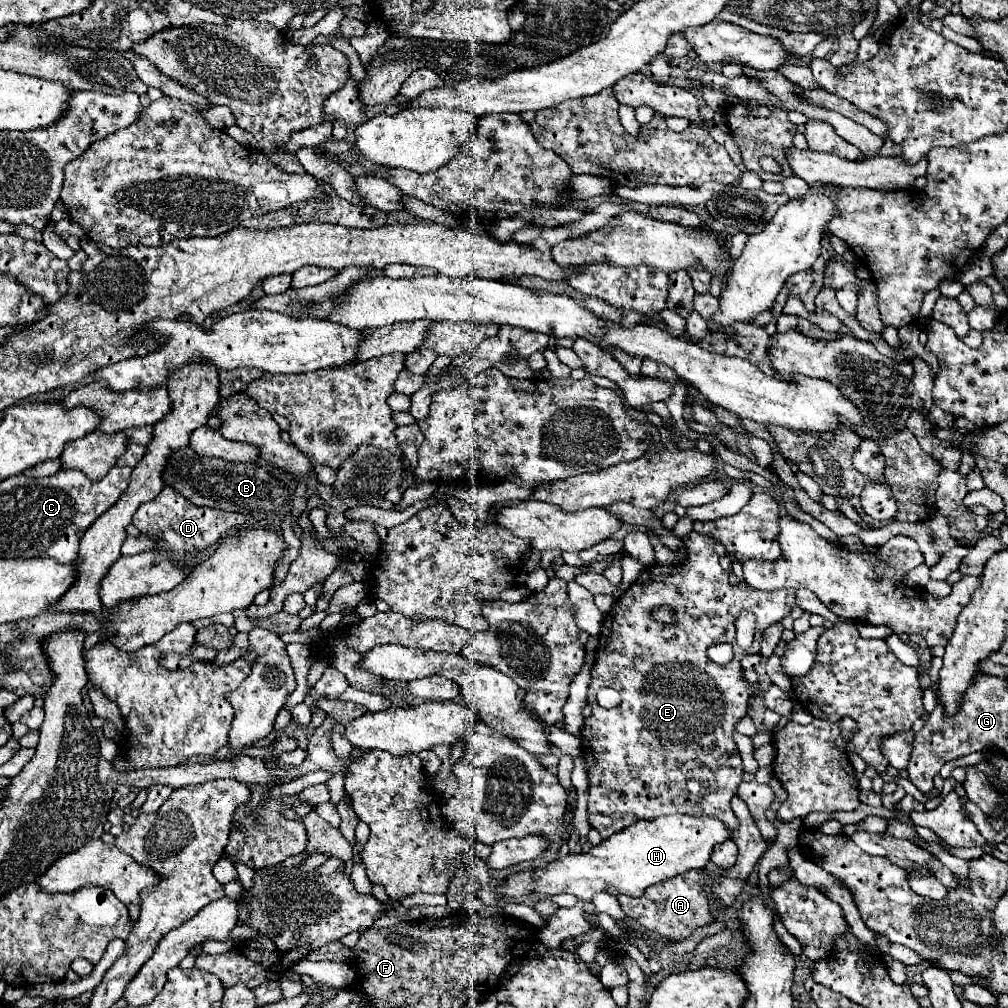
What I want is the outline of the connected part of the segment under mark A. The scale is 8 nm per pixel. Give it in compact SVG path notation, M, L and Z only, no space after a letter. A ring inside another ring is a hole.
M690 870L690 872L680 874L668 882L660 882L660 884L650 886L642 898L618 896L618 902L620 902L626 916L638 920L648 930L654 930L654 932L658 932L666 938L672 938L672 940L684 940L696 928L712 922L710 902L704 894L704 888L708 882L710 882L710 878L704 870Z

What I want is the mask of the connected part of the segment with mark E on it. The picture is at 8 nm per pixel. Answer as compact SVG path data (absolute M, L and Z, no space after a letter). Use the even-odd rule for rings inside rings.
M691 531L686 538L684 544L688 548L688 560L684 564L676 564L676 566L658 566L658 568L646 568L640 578L620 596L618 600L618 610L616 604L612 606L612 610L606 614L604 622L602 622L602 632L600 632L600 644L596 650L596 664L592 666L592 684L590 686L610 686L614 690L620 692L622 702L616 708L600 708L596 700L592 700L592 696L588 698L588 704L592 706L592 716L584 720L582 732L580 732L580 740L582 740L582 756L586 760L586 768L588 768L588 780L590 780L590 790L588 790L588 822L590 826L594 826L602 838L610 838L612 834L632 826L638 820L646 820L646 818L656 818L660 814L688 814L688 816L716 816L718 820L724 820L724 824L728 824L730 830L736 830L736 816L730 808L730 800L732 796L736 796L736 790L742 782L742 760L738 754L738 748L734 744L734 730L736 730L736 722L746 714L748 708L748 700L752 696L750 692L750 684L740 678L740 658L752 652L760 650L760 640L762 640L762 632L770 626L780 622L782 618L786 618L790 614L790 610L794 608L794 590L792 588L784 588L778 592L762 592L762 590L740 590L738 586L730 586L728 584L728 572L720 568L720 556L724 556L724 546L720 542L716 542L714 538L708 535L698 534ZM662 604L668 604L674 608L676 612L676 622L674 624L660 624L656 622L650 612ZM740 610L752 610L758 618L758 626L756 626L756 634L754 634L754 644L750 648L738 648L736 646L736 638L734 638L734 620L738 616ZM728 642L734 646L734 658L730 664L712 664L706 650L708 646L714 644L722 644Z

